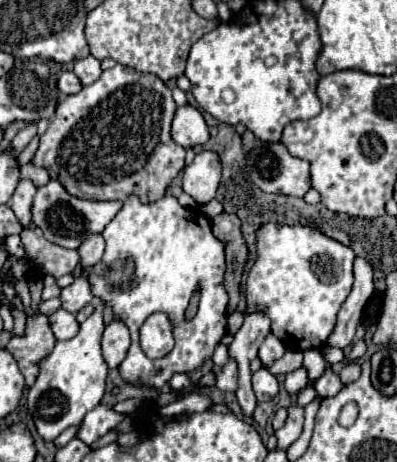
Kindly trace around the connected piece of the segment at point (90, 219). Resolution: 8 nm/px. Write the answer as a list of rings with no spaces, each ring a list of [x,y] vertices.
[[[48,181],[46,185],[38,187],[34,203],[32,203],[32,225],[42,229],[44,237],[50,243],[56,243],[60,247],[68,249],[78,249],[78,245],[90,235],[90,233],[100,233],[118,213],[122,207],[120,201],[86,201],[78,199],[62,187],[58,181]]]

